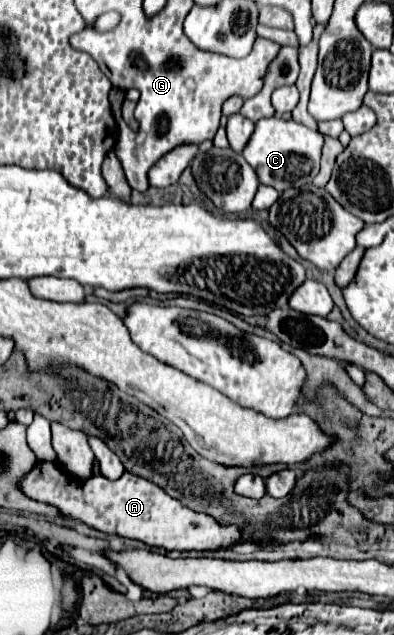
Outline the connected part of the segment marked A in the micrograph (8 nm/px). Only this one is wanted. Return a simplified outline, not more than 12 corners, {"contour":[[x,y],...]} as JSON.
{"contour":[[37,462],[27,498],[105,534],[179,552],[243,542],[151,480],[81,480]]}

